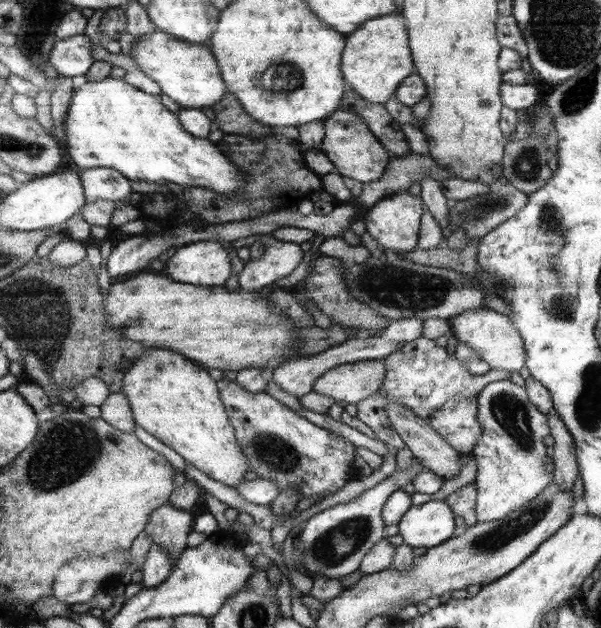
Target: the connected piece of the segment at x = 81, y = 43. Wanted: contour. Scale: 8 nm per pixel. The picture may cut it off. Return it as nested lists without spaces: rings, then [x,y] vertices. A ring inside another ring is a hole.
[[[76,34],[54,44],[48,64],[57,76],[73,77],[86,75],[94,62],[90,39],[85,34]]]

